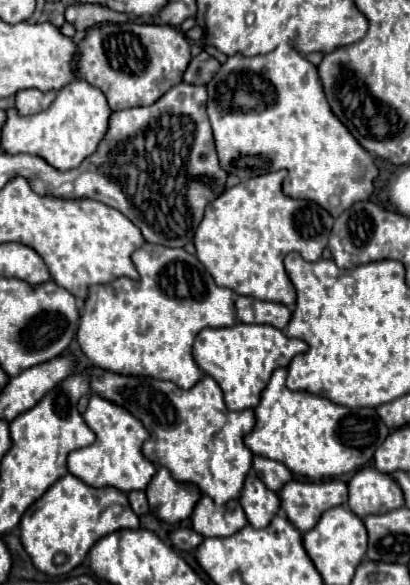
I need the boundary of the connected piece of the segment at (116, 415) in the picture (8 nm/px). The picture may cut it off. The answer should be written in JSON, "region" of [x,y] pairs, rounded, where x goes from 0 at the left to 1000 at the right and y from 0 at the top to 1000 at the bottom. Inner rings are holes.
{"region":[[[237,675],[222,679],[202,716],[237,750],[227,761],[168,774],[168,809],[232,836],[280,832],[300,843],[349,839],[363,829],[363,819],[373,819],[373,812],[383,809],[383,798],[368,788],[359,788],[344,774],[344,761],[354,757],[354,750],[363,750],[363,740],[344,726],[344,720],[329,716],[300,696],[285,696],[280,689],[266,689]]]}

